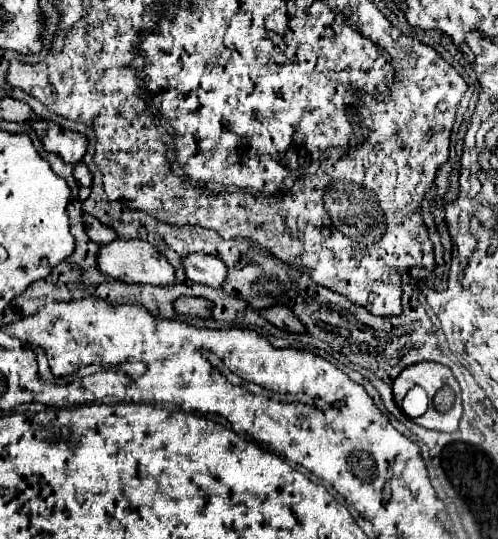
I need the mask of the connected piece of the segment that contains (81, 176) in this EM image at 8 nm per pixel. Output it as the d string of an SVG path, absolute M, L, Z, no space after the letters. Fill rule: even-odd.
M83 162L75 164L75 172L73 172L77 184L79 184L79 200L85 202L87 196L91 194L91 174L87 170L87 166Z

